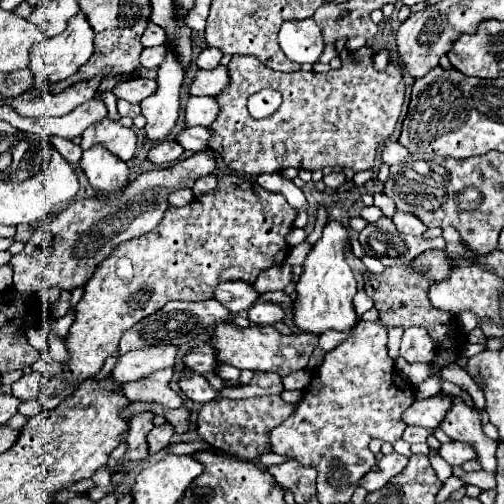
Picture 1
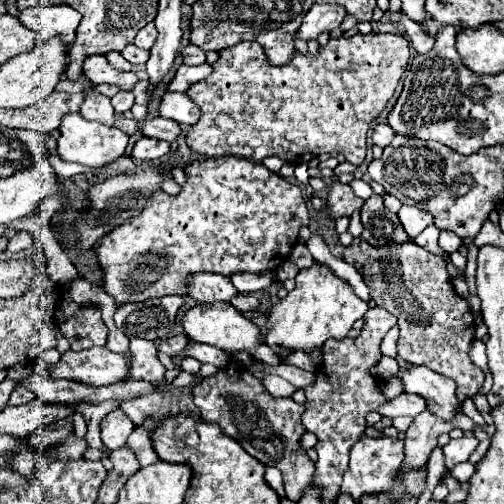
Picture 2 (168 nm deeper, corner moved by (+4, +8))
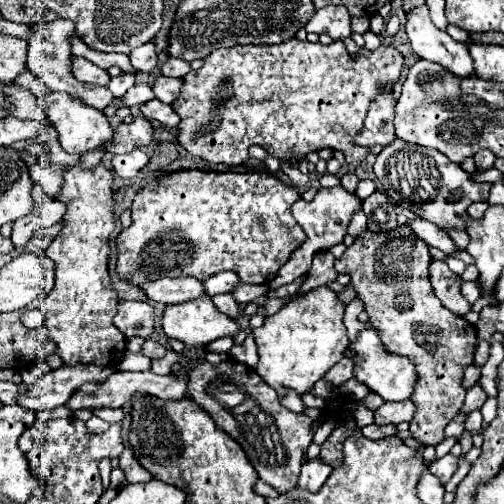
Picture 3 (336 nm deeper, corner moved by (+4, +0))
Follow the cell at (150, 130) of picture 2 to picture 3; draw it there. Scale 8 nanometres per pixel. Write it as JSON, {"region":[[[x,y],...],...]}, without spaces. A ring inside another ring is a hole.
{"region":[[[135,118],[131,124],[119,124],[113,128],[113,138],[105,146],[113,154],[125,154],[133,148],[141,148],[153,140],[153,126],[145,118]]]}

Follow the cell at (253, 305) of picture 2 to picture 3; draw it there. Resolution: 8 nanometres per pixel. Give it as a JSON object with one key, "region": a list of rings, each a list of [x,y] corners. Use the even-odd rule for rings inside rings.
{"region":[[[217,294],[217,296],[213,296],[213,304],[217,306],[219,312],[227,314],[227,316],[233,318],[233,320],[241,314],[241,306],[233,300],[231,294]]]}

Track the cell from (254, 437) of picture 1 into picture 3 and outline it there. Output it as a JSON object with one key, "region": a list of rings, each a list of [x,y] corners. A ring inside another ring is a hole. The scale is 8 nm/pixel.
{"region":[[[189,360],[185,366],[189,372],[189,394],[191,398],[209,412],[219,430],[225,430],[233,440],[241,444],[249,462],[259,472],[259,478],[273,486],[277,492],[287,492],[297,486],[301,464],[305,462],[305,450],[313,440],[317,422],[305,414],[287,410],[273,388],[269,388],[257,372],[249,366],[225,360],[209,364],[207,360]],[[249,408],[249,410],[247,410]],[[245,414],[251,414],[245,418]]]}

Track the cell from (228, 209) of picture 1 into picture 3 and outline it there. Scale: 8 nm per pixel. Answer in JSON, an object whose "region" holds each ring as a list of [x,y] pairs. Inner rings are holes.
{"region":[[[183,168],[161,176],[139,190],[133,200],[133,224],[117,236],[117,272],[135,286],[161,276],[193,276],[205,280],[221,270],[235,272],[243,284],[269,284],[281,264],[289,260],[289,252],[305,240],[305,232],[291,214],[291,206],[299,198],[295,186],[281,182],[269,172],[207,172]]]}

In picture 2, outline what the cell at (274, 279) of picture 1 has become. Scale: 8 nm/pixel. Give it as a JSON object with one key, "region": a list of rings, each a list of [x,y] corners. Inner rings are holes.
{"region":[[[275,270],[261,272],[261,274],[247,274],[247,272],[245,272],[245,274],[231,276],[233,286],[237,286],[237,290],[239,290],[241,294],[253,294],[253,292],[265,290],[265,288],[269,288],[275,280],[277,280],[277,272],[275,272]]]}

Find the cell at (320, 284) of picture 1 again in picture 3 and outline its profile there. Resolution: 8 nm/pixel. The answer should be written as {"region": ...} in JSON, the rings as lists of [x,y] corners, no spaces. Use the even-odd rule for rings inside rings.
{"region":[[[327,286],[315,288],[295,302],[285,304],[277,314],[265,318],[261,328],[253,330],[259,362],[255,372],[271,386],[279,396],[291,388],[299,396],[313,390],[315,382],[321,380],[343,356],[349,346],[347,328],[343,324],[345,306],[337,304],[337,294]]]}

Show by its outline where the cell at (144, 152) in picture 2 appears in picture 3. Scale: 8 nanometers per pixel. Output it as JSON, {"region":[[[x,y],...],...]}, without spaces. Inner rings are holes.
{"region":[[[139,148],[127,152],[127,154],[115,154],[113,156],[113,170],[125,178],[131,180],[145,164],[149,162],[149,156],[145,152],[141,152]]]}

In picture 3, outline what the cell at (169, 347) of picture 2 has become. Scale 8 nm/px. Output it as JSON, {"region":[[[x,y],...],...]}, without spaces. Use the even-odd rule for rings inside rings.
{"region":[[[145,340],[145,344],[143,344],[141,352],[143,352],[147,358],[163,358],[163,356],[165,356],[165,352],[167,352],[167,348],[165,348],[165,346],[161,346],[159,342]]]}

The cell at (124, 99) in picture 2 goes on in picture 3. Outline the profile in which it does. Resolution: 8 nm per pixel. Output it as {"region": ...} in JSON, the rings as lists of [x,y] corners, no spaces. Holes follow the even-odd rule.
{"region":[[[139,84],[139,86],[133,86],[127,90],[127,94],[123,98],[115,98],[109,108],[105,108],[105,116],[111,118],[121,106],[139,106],[139,104],[145,104],[149,100],[153,100],[153,90],[147,86],[147,84]]]}

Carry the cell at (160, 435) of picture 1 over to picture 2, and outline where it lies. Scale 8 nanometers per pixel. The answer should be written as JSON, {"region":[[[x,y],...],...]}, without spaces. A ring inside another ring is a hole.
{"region":[[[137,426],[131,436],[127,438],[129,442],[129,448],[135,452],[135,456],[139,458],[139,464],[141,466],[149,466],[153,462],[159,460],[155,448],[153,448],[153,440],[151,440],[151,430],[143,428],[143,426]]]}

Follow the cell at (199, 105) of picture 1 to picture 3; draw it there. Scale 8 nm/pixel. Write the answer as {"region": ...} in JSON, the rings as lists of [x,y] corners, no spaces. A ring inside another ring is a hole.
{"region":[[[151,100],[151,102],[145,102],[141,104],[139,108],[143,112],[143,116],[151,122],[159,122],[161,126],[167,126],[167,128],[175,128],[179,124],[179,116],[177,112],[173,110],[173,106],[169,104],[163,104],[159,100]]]}

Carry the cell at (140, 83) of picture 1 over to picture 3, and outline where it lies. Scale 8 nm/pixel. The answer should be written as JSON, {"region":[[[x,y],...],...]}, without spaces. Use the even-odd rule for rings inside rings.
{"region":[[[73,58],[71,60],[71,74],[79,80],[79,82],[85,82],[85,84],[101,84],[101,86],[107,86],[109,84],[109,74],[107,70],[95,66],[93,62],[85,60],[85,58]]]}

